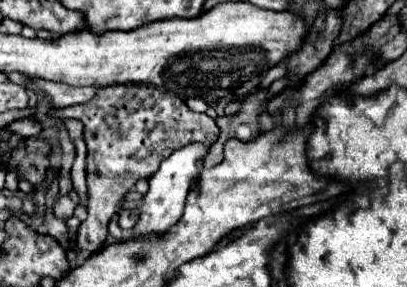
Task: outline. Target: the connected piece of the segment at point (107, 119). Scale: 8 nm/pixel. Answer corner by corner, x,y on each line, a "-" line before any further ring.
119,84
101,88
91,102
67,108
55,108
49,116
59,120
77,118
85,124
87,142
87,220
77,230
77,248
97,252
107,238
107,224
117,212
123,196
139,178
149,178
157,172
163,158
191,142
213,144
219,134
215,120
207,114
197,114
177,96
153,86

